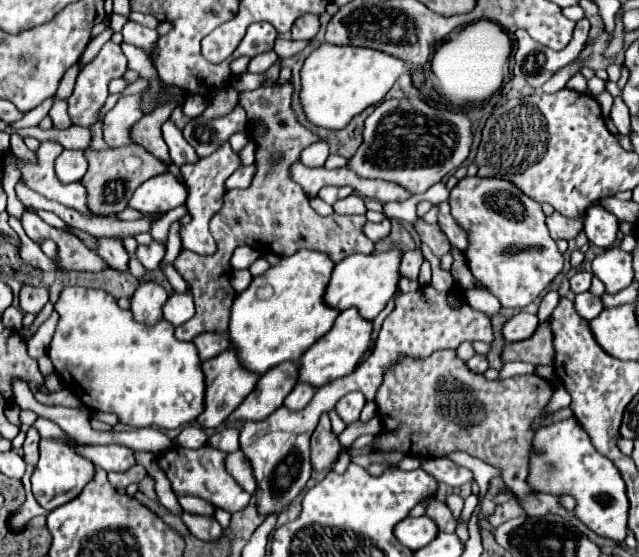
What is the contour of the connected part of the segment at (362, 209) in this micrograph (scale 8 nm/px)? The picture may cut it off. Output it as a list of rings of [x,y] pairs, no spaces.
[[[352,193],[350,197],[336,201],[334,211],[340,213],[340,215],[356,215],[356,213],[362,215],[362,213],[366,213],[366,205],[364,205],[364,199],[358,193]]]

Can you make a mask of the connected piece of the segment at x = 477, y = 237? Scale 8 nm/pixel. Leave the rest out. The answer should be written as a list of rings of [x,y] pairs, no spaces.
[[[464,177],[450,191],[450,209],[456,223],[468,233],[468,249],[464,251],[468,259],[468,267],[472,275],[488,285],[490,293],[498,297],[502,307],[526,307],[532,303],[562,271],[564,255],[558,251],[554,239],[550,239],[550,231],[546,231],[546,217],[538,201],[524,195],[514,183],[504,179],[480,179],[480,177]]]

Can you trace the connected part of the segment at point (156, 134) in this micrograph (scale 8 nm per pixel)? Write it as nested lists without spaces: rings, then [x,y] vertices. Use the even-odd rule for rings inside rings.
[[[168,103],[164,107],[158,107],[149,114],[145,114],[140,120],[140,127],[135,124],[132,137],[138,145],[146,147],[152,155],[156,155],[158,159],[170,163],[170,155],[168,155],[168,147],[166,141],[162,141],[162,121],[166,121],[172,113],[172,109],[176,107],[176,103]]]

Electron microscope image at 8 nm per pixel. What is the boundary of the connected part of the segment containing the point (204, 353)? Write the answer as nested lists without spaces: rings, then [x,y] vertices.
[[[202,333],[192,343],[198,349],[200,361],[208,361],[208,359],[216,357],[218,353],[222,353],[230,347],[230,341],[226,335],[214,335],[214,333]]]

